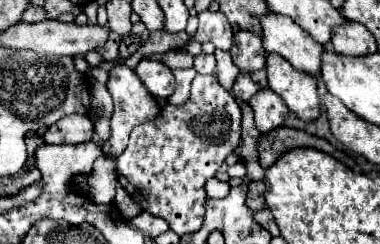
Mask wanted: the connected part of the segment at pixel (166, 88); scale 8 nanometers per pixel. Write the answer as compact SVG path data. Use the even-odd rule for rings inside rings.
M144 58L144 60L140 60L140 64L136 66L134 72L138 74L142 84L148 88L148 92L154 98L168 98L174 92L176 82L174 82L172 70L164 62Z

